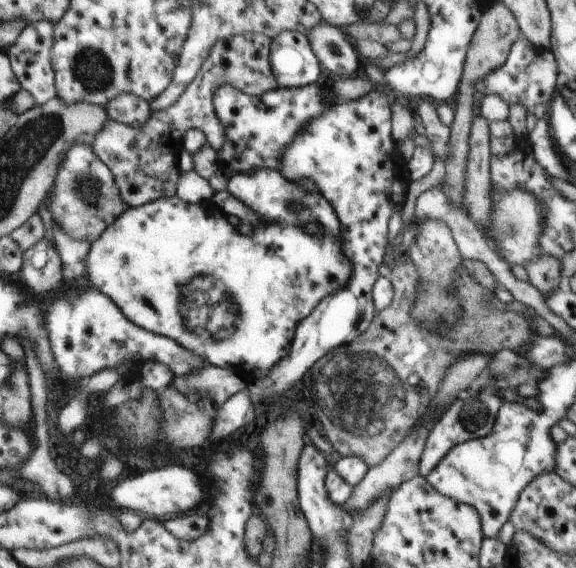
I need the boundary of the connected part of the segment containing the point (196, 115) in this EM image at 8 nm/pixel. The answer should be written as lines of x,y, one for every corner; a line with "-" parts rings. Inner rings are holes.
249,32
226,41
219,40
177,104
161,112
153,112
151,119
141,127
108,120
92,148
114,173
127,206
137,208
161,198
177,196
181,176
180,153
184,148
184,136
190,129
202,129
217,151
223,148
227,139
226,129
214,106
215,93
220,86
229,84
250,96
262,96
279,87
271,67
272,43
273,39
268,35

